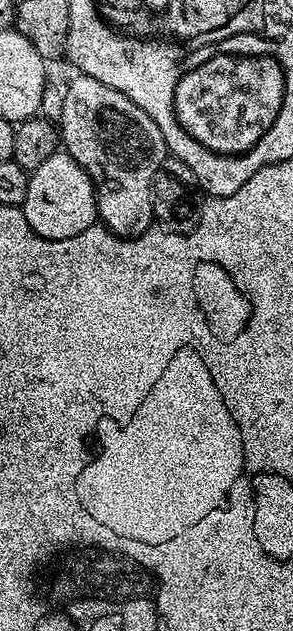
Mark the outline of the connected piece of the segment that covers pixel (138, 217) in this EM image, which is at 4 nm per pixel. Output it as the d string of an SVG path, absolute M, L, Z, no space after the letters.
M78 74L64 86L60 142L65 153L71 154L94 181L101 225L119 238L137 238L151 229L155 221L154 180L163 169L162 157L167 157L168 151L160 128L152 124L152 116L144 108L136 108L116 88Z

